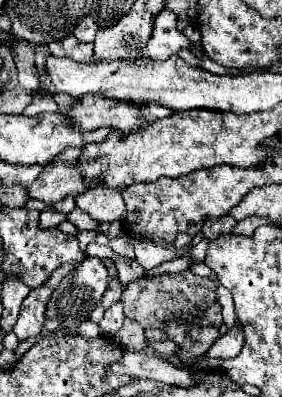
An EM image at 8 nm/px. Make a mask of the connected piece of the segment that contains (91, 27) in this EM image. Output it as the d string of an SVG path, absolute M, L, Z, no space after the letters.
M86 16L82 20L78 20L76 28L72 28L74 38L78 38L80 42L94 42L94 34L98 32L96 22L92 20L92 16Z

